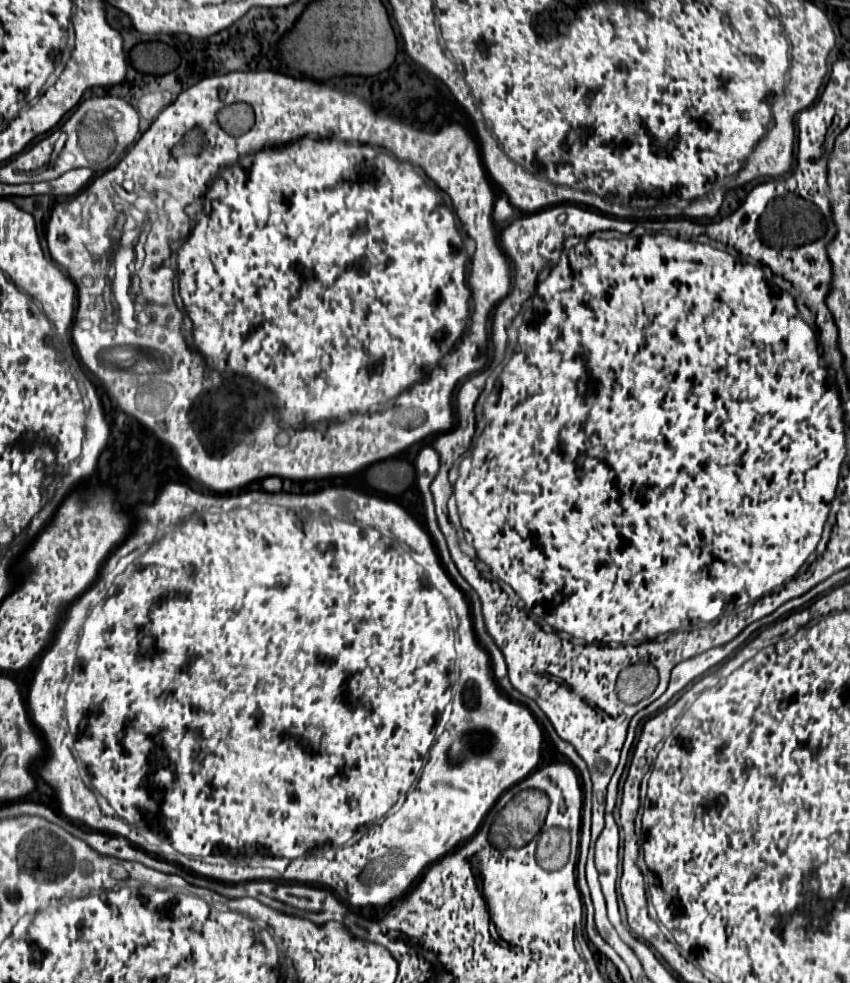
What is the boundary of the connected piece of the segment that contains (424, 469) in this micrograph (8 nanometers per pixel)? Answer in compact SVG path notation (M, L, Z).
M424 447L416 457L416 481L418 487L430 487L440 467L440 457L432 447Z

